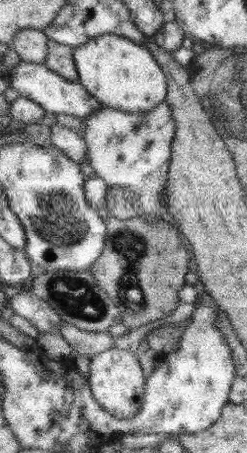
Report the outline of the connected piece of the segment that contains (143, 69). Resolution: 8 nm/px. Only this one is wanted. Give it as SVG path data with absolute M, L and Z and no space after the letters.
M105 34L75 49L80 83L103 105L125 112L152 111L166 101L167 73L146 45L120 35Z

